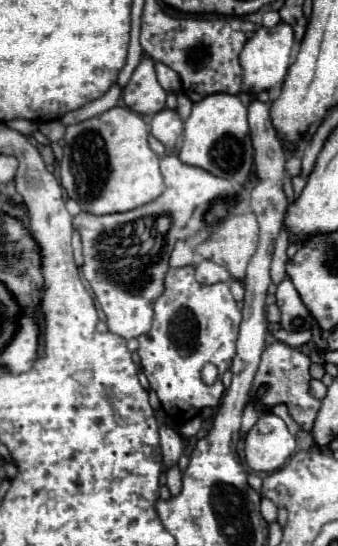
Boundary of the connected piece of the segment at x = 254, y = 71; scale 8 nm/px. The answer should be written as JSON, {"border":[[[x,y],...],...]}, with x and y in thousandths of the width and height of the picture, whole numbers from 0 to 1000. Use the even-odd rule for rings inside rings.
{"border":[[[846,40],[817,44],[811,51],[781,51],[769,48],[751,66],[722,81],[716,99],[710,99],[710,121],[716,121],[716,168],[751,176],[763,168],[799,165],[817,154],[834,154],[858,121],[858,99],[870,84],[870,59]]]}

